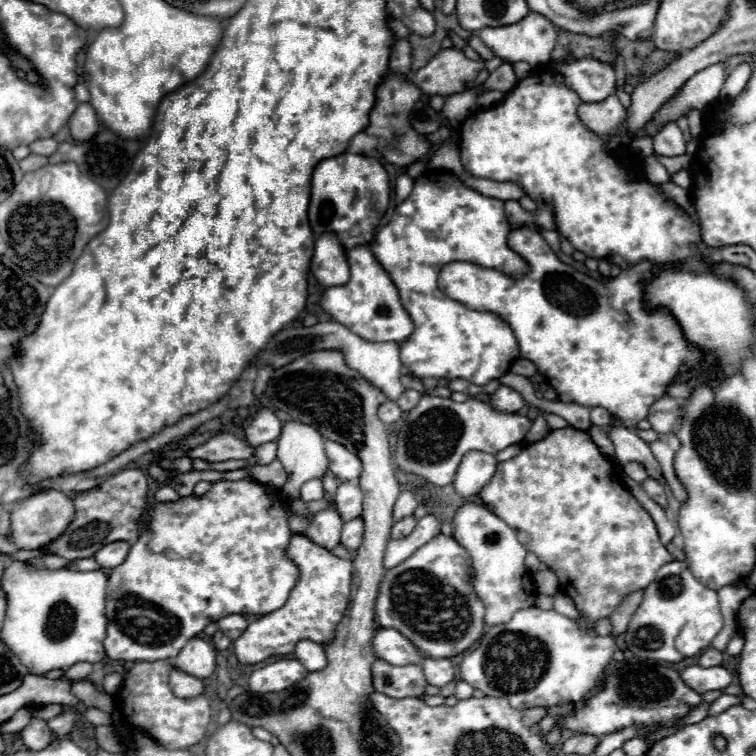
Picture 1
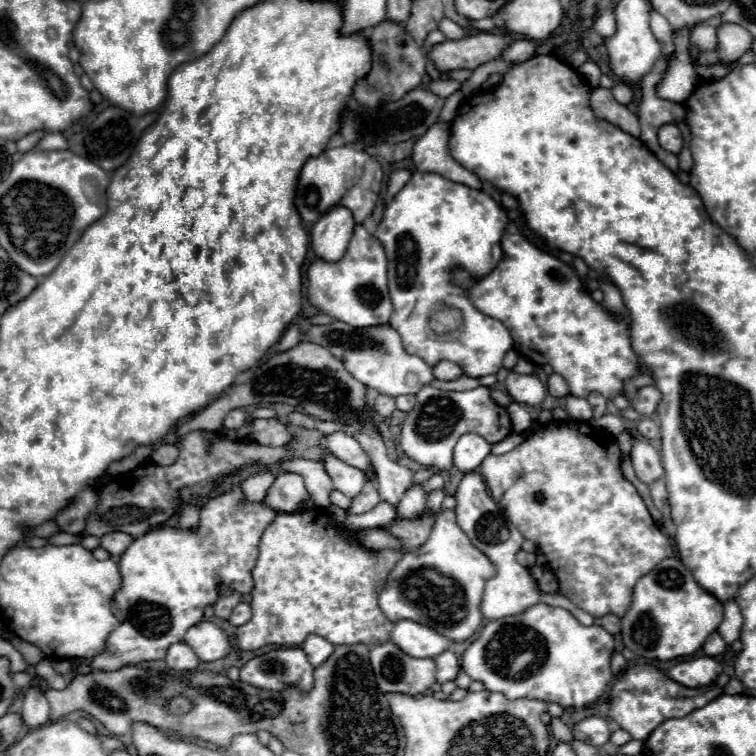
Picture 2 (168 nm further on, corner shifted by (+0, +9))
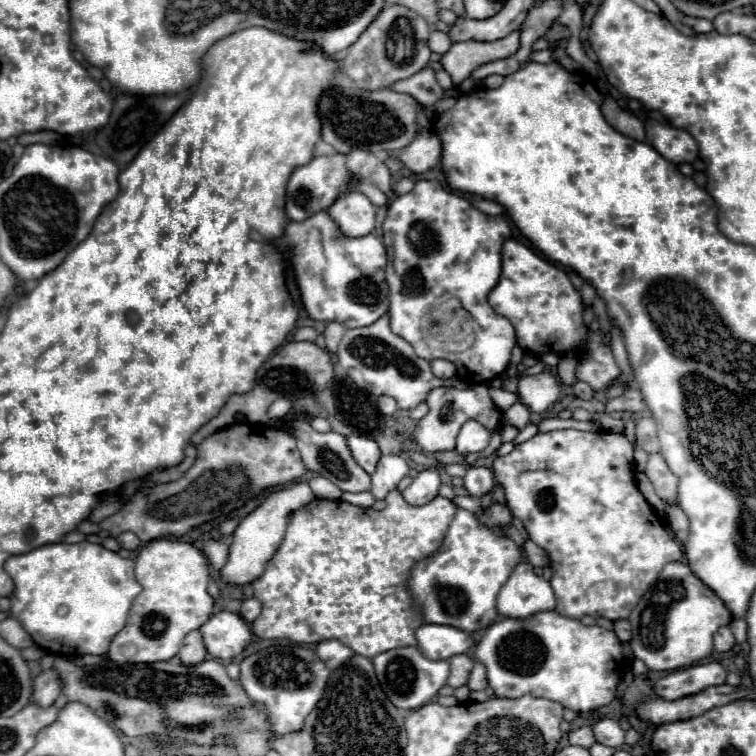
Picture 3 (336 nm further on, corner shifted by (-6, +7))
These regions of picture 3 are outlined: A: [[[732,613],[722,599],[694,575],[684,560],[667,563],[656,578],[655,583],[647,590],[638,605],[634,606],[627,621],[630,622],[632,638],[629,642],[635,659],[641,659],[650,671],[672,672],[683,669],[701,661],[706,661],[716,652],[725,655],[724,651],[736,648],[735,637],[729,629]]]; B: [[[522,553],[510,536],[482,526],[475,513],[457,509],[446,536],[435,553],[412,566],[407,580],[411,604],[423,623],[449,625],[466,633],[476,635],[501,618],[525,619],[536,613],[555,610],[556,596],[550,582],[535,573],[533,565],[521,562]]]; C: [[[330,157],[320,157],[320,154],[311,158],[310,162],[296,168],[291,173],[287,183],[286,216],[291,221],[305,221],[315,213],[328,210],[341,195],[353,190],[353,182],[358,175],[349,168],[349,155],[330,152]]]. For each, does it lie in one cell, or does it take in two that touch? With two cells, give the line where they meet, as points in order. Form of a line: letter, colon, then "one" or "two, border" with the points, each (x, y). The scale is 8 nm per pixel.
A: two, border (728, 626), (723, 625), (713, 635), (712, 649), (714, 651)
B: two, border (520, 561), (514, 567), (513, 572), (495, 597), (495, 608), (499, 616)
C: one

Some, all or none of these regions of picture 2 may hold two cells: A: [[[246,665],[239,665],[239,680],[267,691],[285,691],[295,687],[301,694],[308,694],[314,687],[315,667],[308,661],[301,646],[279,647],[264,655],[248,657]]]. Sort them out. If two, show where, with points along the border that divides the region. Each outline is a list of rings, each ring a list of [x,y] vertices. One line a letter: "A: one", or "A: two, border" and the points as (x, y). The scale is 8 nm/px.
A: one

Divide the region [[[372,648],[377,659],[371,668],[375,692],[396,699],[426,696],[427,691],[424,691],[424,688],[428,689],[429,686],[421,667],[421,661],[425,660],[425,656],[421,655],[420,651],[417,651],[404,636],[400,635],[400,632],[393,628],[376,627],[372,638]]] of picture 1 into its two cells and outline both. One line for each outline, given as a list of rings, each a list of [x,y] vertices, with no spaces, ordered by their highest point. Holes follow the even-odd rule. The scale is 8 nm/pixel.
[[[376,627],[372,648],[376,659],[395,666],[419,664],[425,660],[425,656],[393,628]]]
[[[377,659],[371,668],[372,683],[375,692],[390,698],[424,698],[428,689],[421,663],[395,666]]]

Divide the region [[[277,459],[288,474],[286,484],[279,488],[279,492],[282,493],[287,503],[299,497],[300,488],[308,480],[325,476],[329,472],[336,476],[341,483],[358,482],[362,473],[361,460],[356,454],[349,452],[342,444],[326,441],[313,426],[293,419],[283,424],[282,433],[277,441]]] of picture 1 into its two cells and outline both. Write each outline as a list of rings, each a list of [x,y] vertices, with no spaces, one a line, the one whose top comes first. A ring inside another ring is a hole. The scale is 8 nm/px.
[[[288,420],[283,424],[282,433],[277,441],[277,459],[284,466],[288,479],[286,484],[279,488],[287,503],[297,499],[300,494],[300,488],[304,482],[327,475],[329,469],[328,455],[325,450],[325,438],[320,432],[309,424],[299,422],[299,420]]]
[[[325,442],[326,455],[329,461],[329,473],[332,473],[341,483],[359,481],[362,473],[360,458],[349,452],[342,444],[336,442]]]

